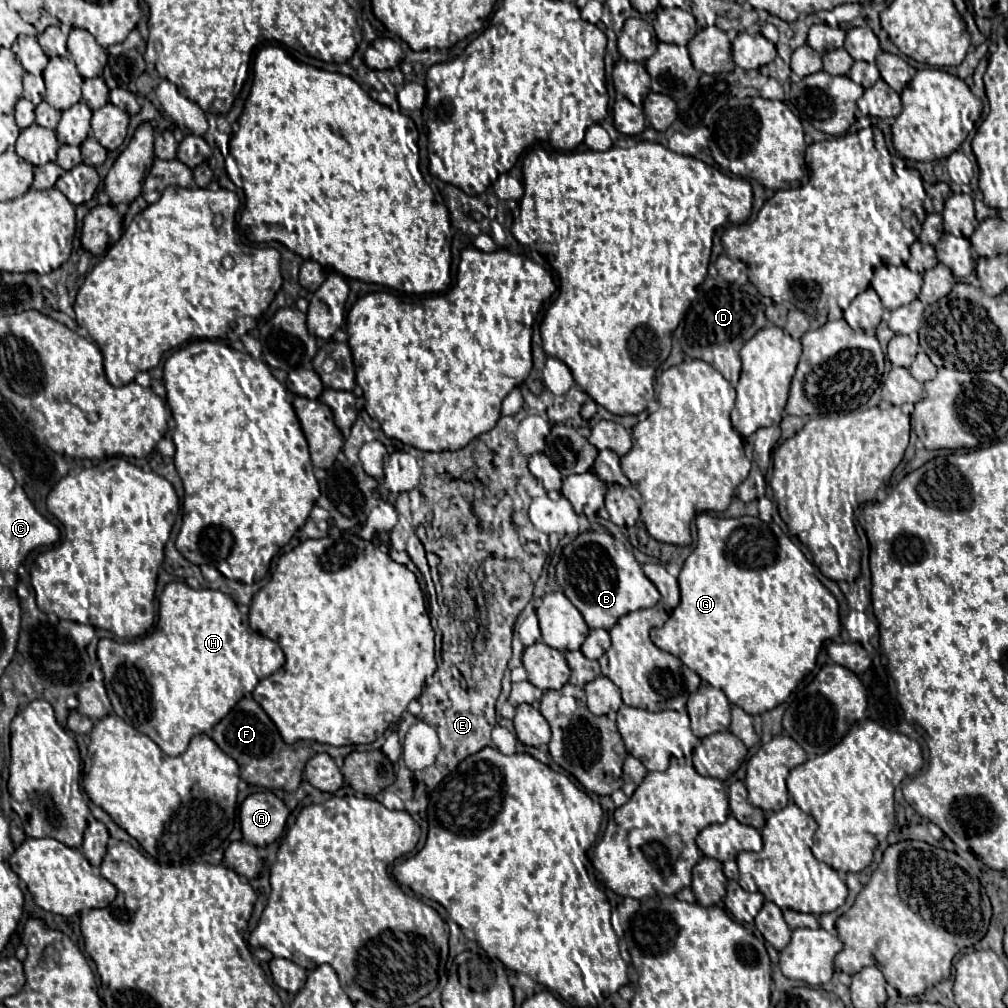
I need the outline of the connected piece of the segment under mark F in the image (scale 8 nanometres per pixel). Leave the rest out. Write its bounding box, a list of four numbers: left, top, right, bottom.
[211,697,311,791]

